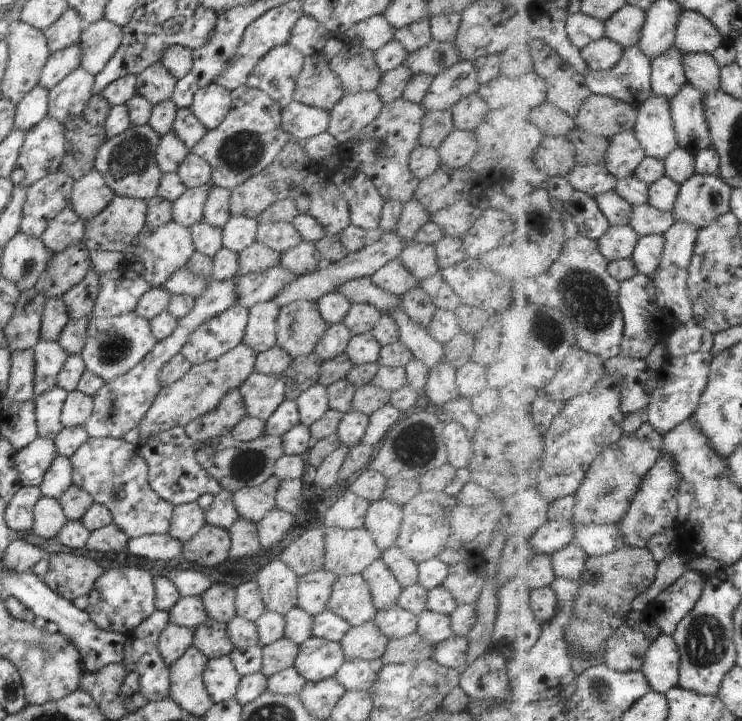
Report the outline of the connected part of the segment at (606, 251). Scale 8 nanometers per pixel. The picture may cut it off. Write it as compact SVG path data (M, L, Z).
M612 225L611 230L599 241L600 251L610 262L619 259L632 259L641 235L631 225Z

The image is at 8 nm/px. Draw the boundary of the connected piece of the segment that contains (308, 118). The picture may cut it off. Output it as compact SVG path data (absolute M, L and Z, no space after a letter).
M294 100L281 109L281 128L296 140L304 141L325 133L329 122L329 112Z

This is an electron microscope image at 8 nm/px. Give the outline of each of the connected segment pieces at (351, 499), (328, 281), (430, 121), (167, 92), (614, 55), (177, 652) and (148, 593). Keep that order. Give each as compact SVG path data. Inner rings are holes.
M348 490L326 510L320 526L344 530L362 528L365 526L365 516L369 506L369 501Z
M384 231L380 239L374 242L374 244L370 244L370 246L366 245L364 248L353 253L348 252L347 256L342 258L342 260L330 263L328 266L324 266L324 268L320 268L320 270L314 271L313 273L302 275L296 278L296 280L292 280L288 286L282 286L282 288L274 294L272 302L274 302L278 308L282 308L296 301L317 301L325 294L334 292L342 282L346 284L348 280L372 276L376 270L380 270L387 262L390 262L392 259L398 259L403 248L404 242L400 240L400 237L395 231Z
M426 111L419 134L420 145L437 149L453 130L451 111Z
M152 64L138 74L136 94L143 96L150 104L157 105L172 98L176 79L160 64Z
M609 37L590 44L581 52L594 71L614 71L625 57L625 47Z
M168 623L160 633L157 648L164 664L170 667L194 642L193 630Z
M138 567L111 568L96 580L88 594L85 611L102 630L128 635L157 609L154 599L155 588L150 572Z

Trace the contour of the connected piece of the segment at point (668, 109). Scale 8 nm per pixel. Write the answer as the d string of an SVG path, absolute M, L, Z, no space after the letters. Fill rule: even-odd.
M655 91L647 102L639 106L641 111L635 134L645 148L647 157L668 159L681 147L673 118L673 104Z

